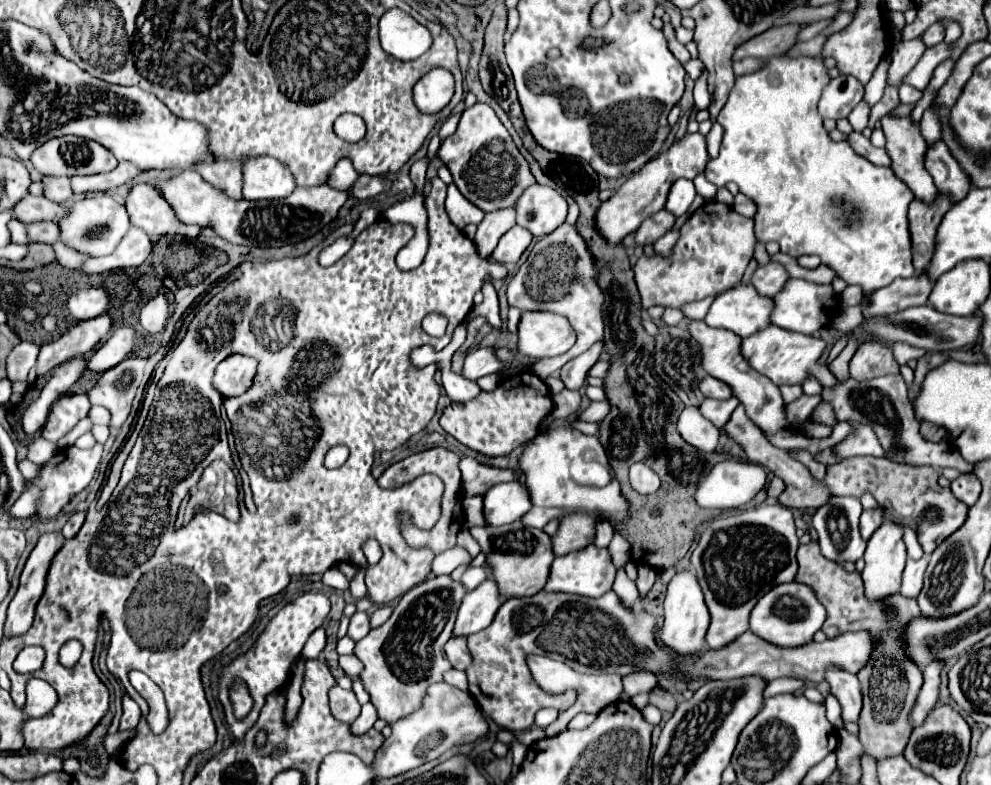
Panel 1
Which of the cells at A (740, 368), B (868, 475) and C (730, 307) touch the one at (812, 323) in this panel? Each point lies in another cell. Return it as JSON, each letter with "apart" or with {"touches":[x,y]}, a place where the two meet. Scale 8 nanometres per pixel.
{"A":"apart","B":"apart","C":{"touches":[771,310]}}

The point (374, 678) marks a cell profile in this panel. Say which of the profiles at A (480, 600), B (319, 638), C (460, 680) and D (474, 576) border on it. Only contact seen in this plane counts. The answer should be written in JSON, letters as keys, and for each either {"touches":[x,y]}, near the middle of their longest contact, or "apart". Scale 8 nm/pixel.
{"A":{"touches":[456,614]},"B":"apart","C":{"touches":[445,673]},"D":{"touches":[463,586]}}

